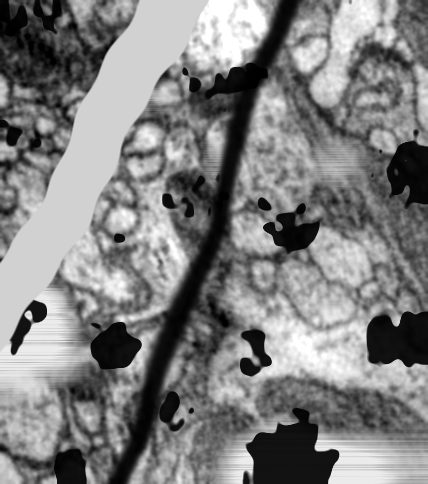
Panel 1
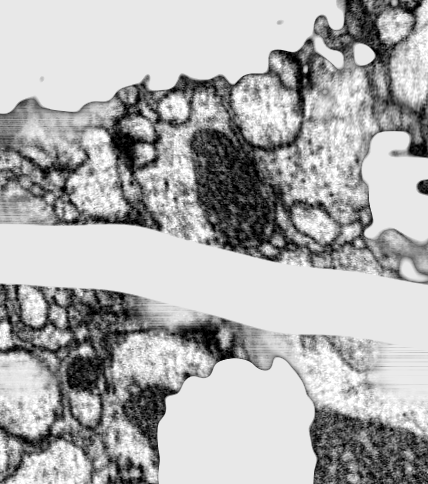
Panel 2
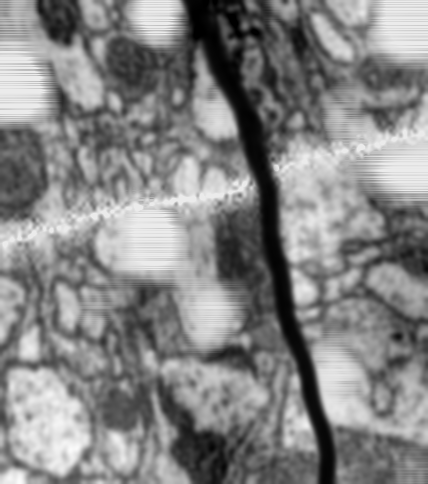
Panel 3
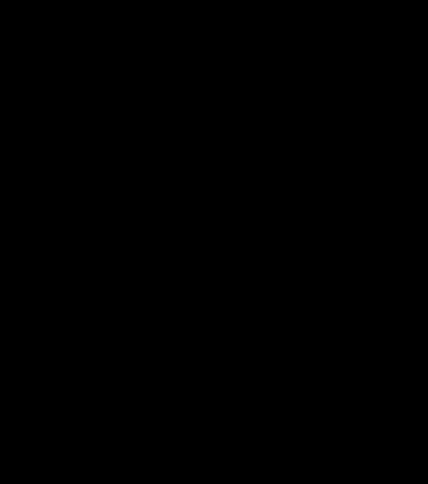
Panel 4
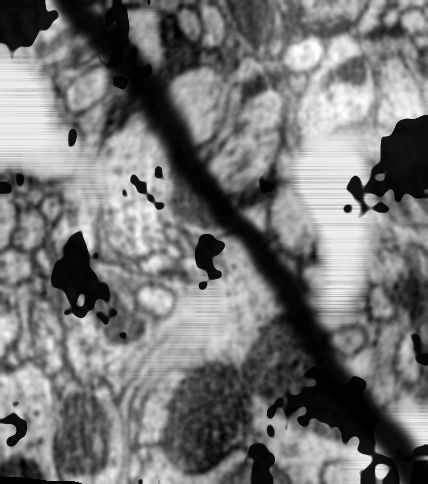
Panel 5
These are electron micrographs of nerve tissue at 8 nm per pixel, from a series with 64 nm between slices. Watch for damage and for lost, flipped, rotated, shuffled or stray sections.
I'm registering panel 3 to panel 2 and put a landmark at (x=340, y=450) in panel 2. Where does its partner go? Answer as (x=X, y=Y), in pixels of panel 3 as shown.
(x=344, y=468)

